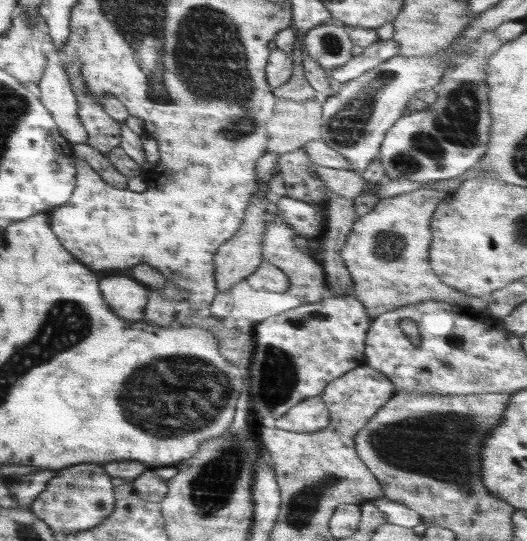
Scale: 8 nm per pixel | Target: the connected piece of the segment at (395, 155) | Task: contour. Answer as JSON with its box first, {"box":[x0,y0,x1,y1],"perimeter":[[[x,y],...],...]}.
{"box":[378,30,501,184],"perimeter":[[[495,30],[479,37],[479,48],[471,60],[457,70],[445,74],[435,86],[437,100],[425,110],[403,115],[385,133],[378,158],[383,163],[385,176],[391,180],[407,178],[418,184],[429,184],[461,176],[476,166],[487,150],[489,114],[487,114],[487,86],[483,82],[483,64],[493,50],[501,46]]]}

